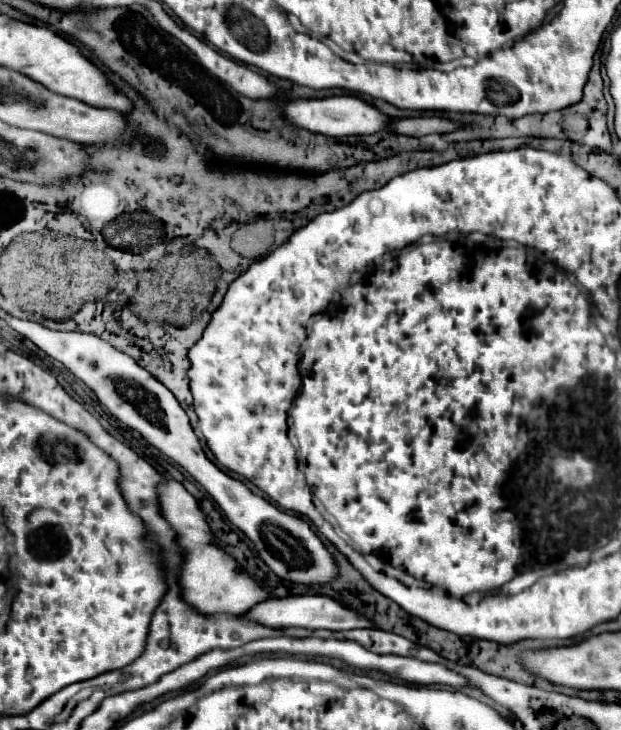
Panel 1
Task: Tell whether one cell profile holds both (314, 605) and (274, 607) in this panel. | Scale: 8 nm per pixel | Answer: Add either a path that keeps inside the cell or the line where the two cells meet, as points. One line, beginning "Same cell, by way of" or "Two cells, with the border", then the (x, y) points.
Same cell, by way of (294, 606)

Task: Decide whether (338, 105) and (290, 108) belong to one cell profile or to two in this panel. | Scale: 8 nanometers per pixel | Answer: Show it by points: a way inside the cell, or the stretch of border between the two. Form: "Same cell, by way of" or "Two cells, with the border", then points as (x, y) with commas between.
Same cell, by way of (314, 105)

